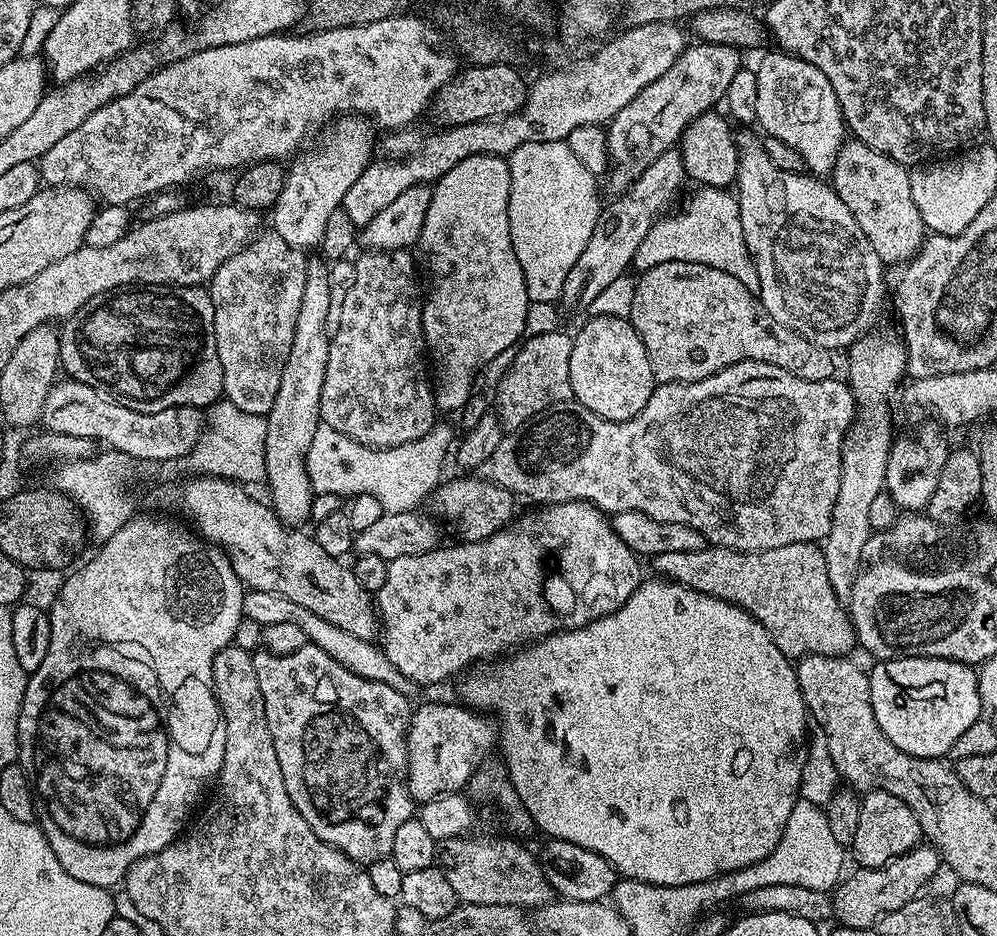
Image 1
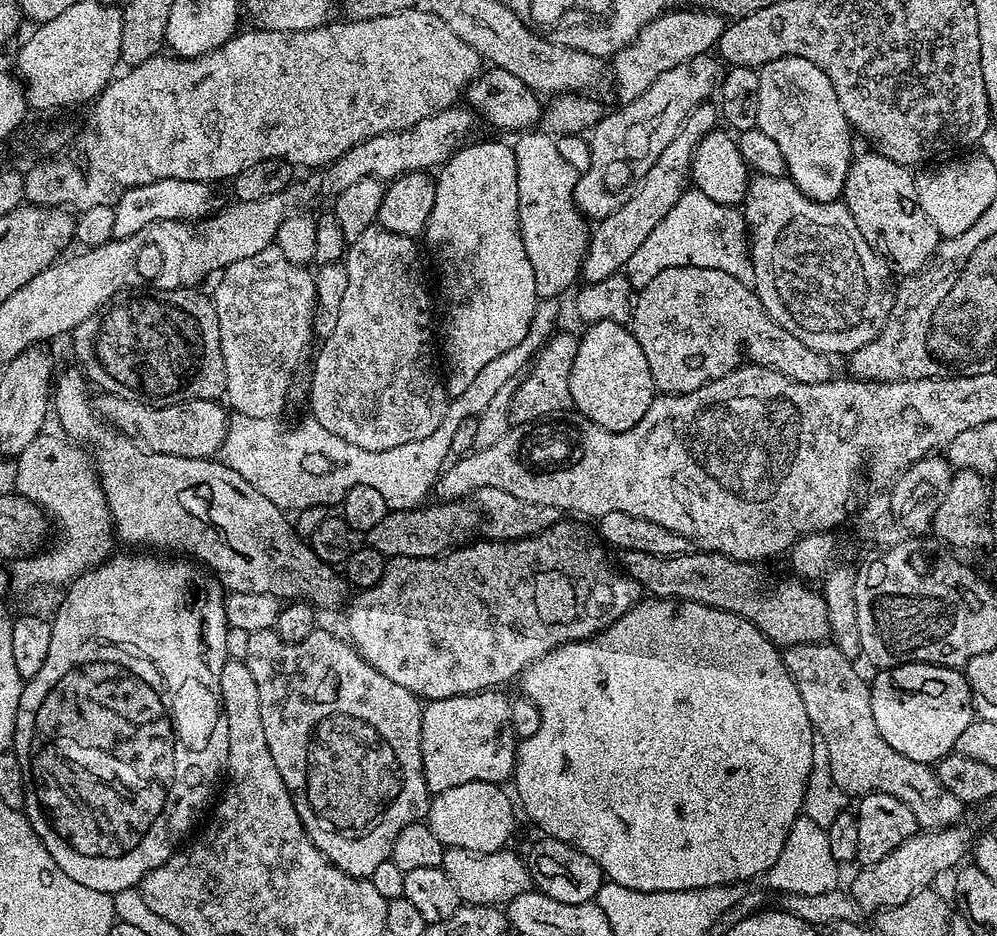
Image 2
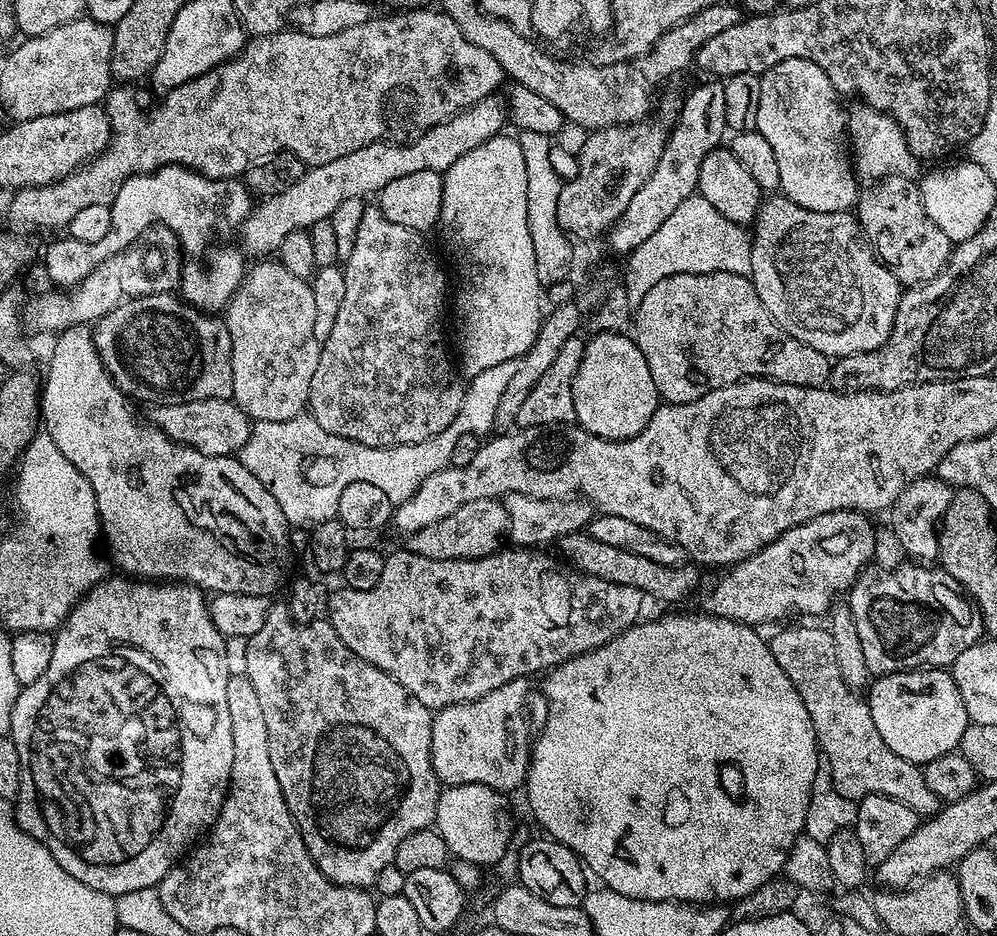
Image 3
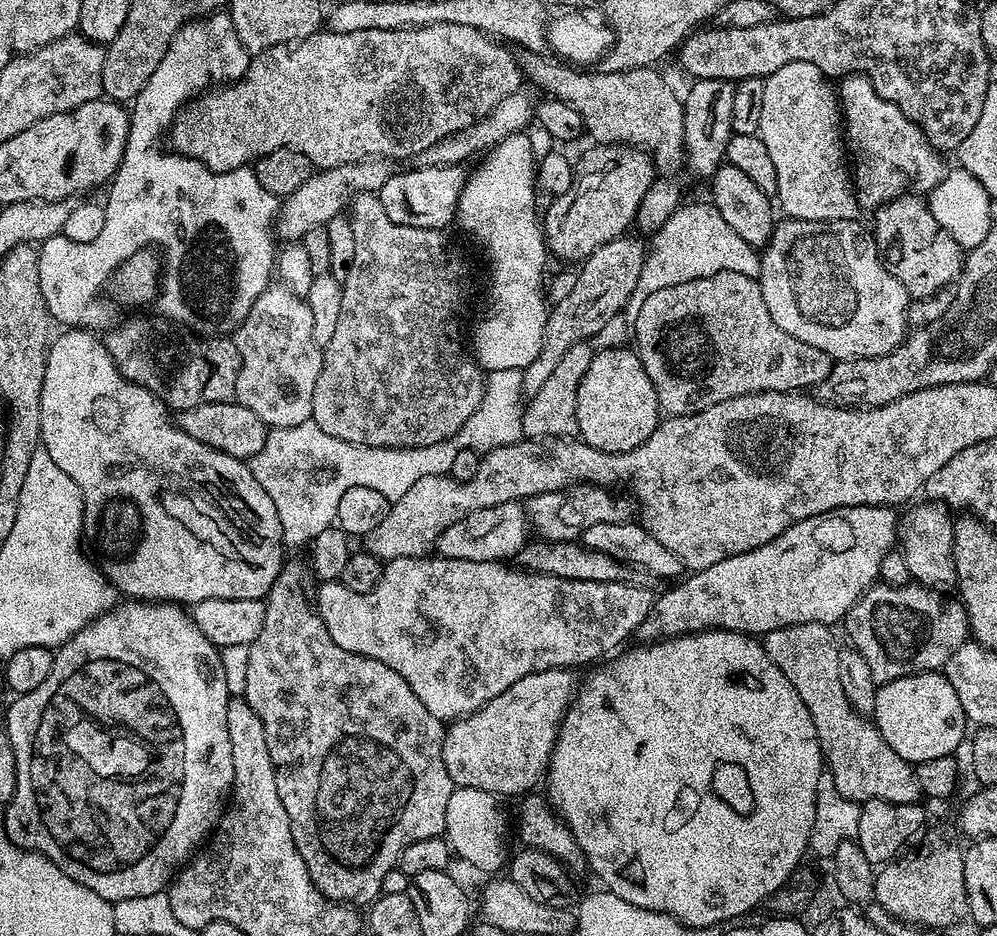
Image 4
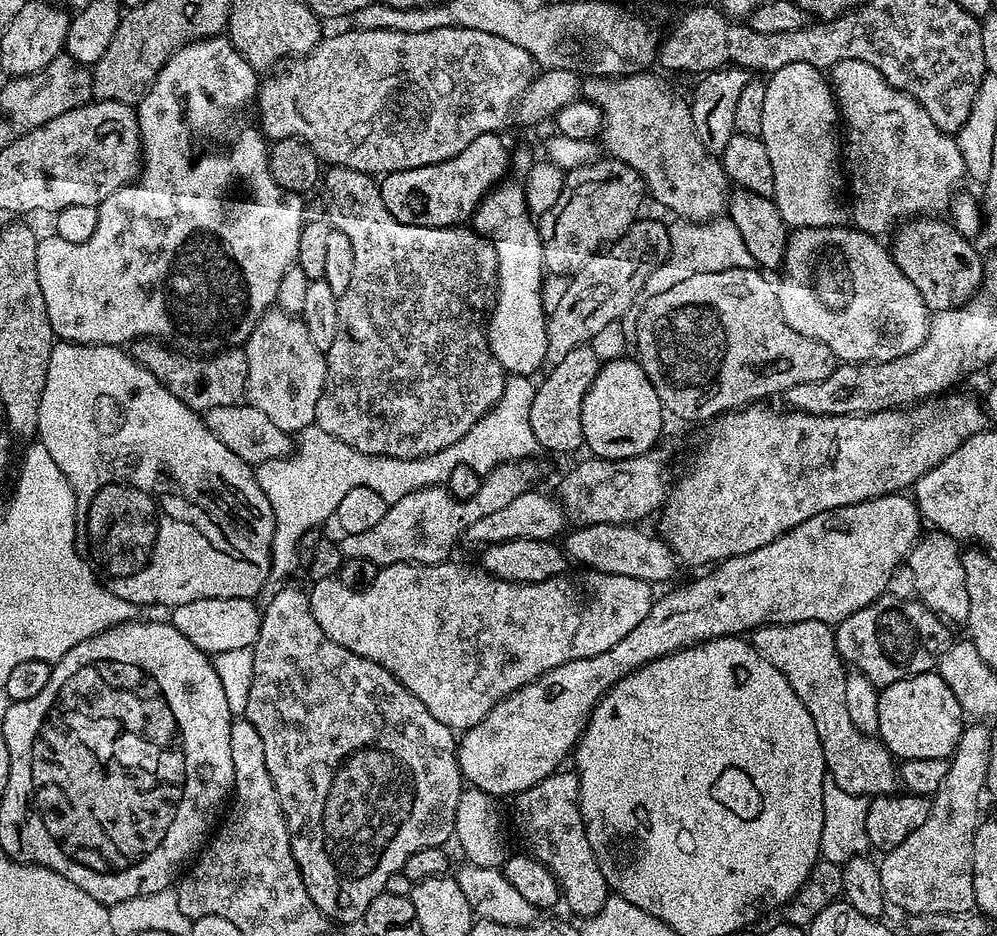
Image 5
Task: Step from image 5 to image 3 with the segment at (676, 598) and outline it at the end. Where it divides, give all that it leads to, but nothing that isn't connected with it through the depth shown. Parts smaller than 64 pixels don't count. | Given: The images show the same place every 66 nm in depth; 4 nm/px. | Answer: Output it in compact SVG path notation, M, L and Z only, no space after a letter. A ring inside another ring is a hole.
M831 512L818 518L810 518L810 522L802 522L791 528L750 558L731 565L725 571L728 573L709 590L702 605L703 611L709 616L721 616L739 624L753 626L772 624L787 616L820 616L823 612L825 615L834 601L843 597L860 579L861 572L869 567L874 554L877 529L872 528L868 520L871 519L863 512ZM527 679L511 680L474 702L446 706L433 715L430 744L434 770L441 785L482 783L500 793L511 794L519 784L521 787L527 781L530 736L528 740L528 716L524 711L528 708L528 684Z

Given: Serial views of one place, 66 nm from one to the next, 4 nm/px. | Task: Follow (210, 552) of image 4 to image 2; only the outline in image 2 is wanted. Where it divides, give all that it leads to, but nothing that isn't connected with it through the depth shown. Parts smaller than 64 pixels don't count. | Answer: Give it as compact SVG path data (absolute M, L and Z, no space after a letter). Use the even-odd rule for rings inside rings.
M71 367L61 376L59 373L54 380L54 420L60 423L59 431L69 441L90 449L96 475L100 477L100 485L112 515L112 527L119 539L121 536L128 544L145 544L148 550L169 548L172 552L185 552L188 555L185 557L199 561L228 592L270 594L282 602L307 601L320 610L336 608L340 603L345 603L346 581L343 575L333 565L324 564L318 554L314 554L311 543L298 535L289 517L288 520L284 517L287 516L285 509L274 506L266 494L254 490L254 486L250 486L242 474L234 474L234 470L220 463L219 459L199 460L150 452L131 437L125 436L98 418L94 400L88 397L89 381L79 367Z

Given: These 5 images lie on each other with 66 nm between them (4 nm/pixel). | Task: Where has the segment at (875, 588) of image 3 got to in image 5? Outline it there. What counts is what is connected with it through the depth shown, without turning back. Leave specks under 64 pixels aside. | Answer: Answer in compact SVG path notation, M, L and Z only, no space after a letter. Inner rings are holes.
M887 594L870 606L850 614L850 618L835 625L834 631L841 660L868 678L878 689L907 676L933 671L939 656L950 643L949 625L921 604L919 599L899 600Z

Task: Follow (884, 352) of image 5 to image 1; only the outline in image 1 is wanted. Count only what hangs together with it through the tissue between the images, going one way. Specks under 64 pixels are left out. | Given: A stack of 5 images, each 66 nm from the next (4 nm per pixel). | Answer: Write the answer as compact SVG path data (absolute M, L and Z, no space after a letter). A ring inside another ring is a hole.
M748 130L738 136L740 157L734 195L741 210L742 232L746 246L756 264L761 282L759 293L764 309L775 320L794 330L811 344L829 350L847 350L859 336L865 335L876 320L880 299L884 296L885 265L875 253L867 236L860 232L858 222L849 207L832 188L831 183L822 181L803 171L782 170L770 162L761 137L751 136Z

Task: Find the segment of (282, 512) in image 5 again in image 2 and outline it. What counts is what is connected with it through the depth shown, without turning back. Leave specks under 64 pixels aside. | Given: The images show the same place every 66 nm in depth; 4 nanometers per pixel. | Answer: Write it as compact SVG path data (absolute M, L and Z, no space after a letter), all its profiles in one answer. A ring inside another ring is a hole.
M556 298L537 299L534 318L530 320L526 338L487 364L478 373L478 378L470 382L468 389L449 403L438 430L426 438L418 438L418 442L406 442L406 446L394 446L394 450L375 452L362 450L362 446L354 446L346 442L346 438L330 434L326 426L311 418L305 418L293 432L284 432L279 419L233 415L228 421L228 433L220 447L218 459L220 463L230 466L234 474L242 474L242 478L246 478L254 490L266 494L274 506L285 510L339 505L344 495L354 490L354 486L374 486L374 490L386 498L389 509L393 512L406 512L410 508L421 507L429 499L428 492L430 496L441 472L449 463L452 456L451 442L457 433L457 427L463 419L479 416L480 411L489 404L490 398L502 390L502 386L513 383L529 367L536 353L557 331L560 303Z

